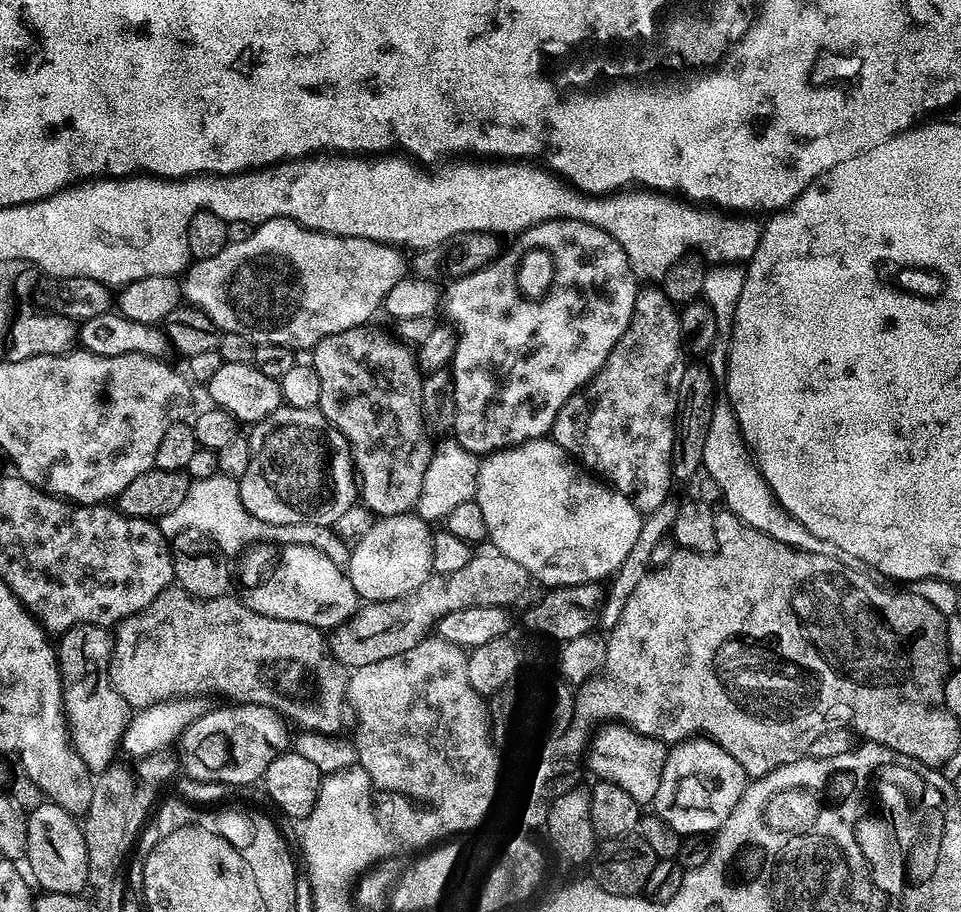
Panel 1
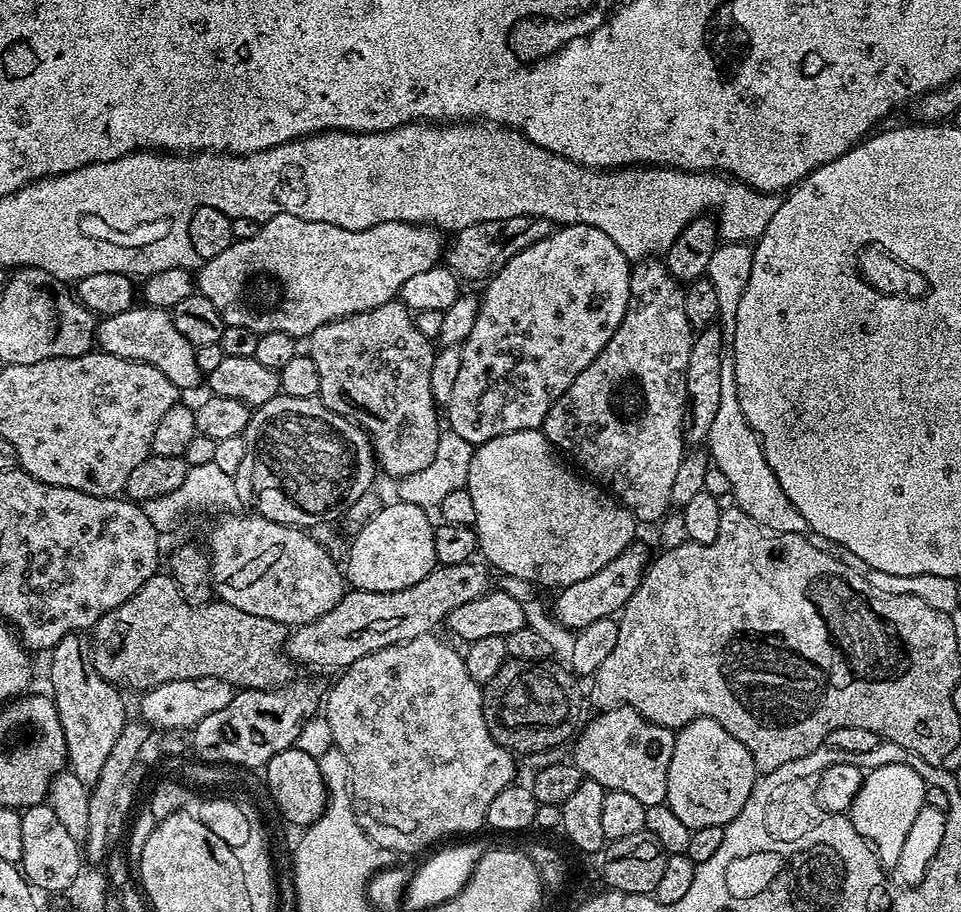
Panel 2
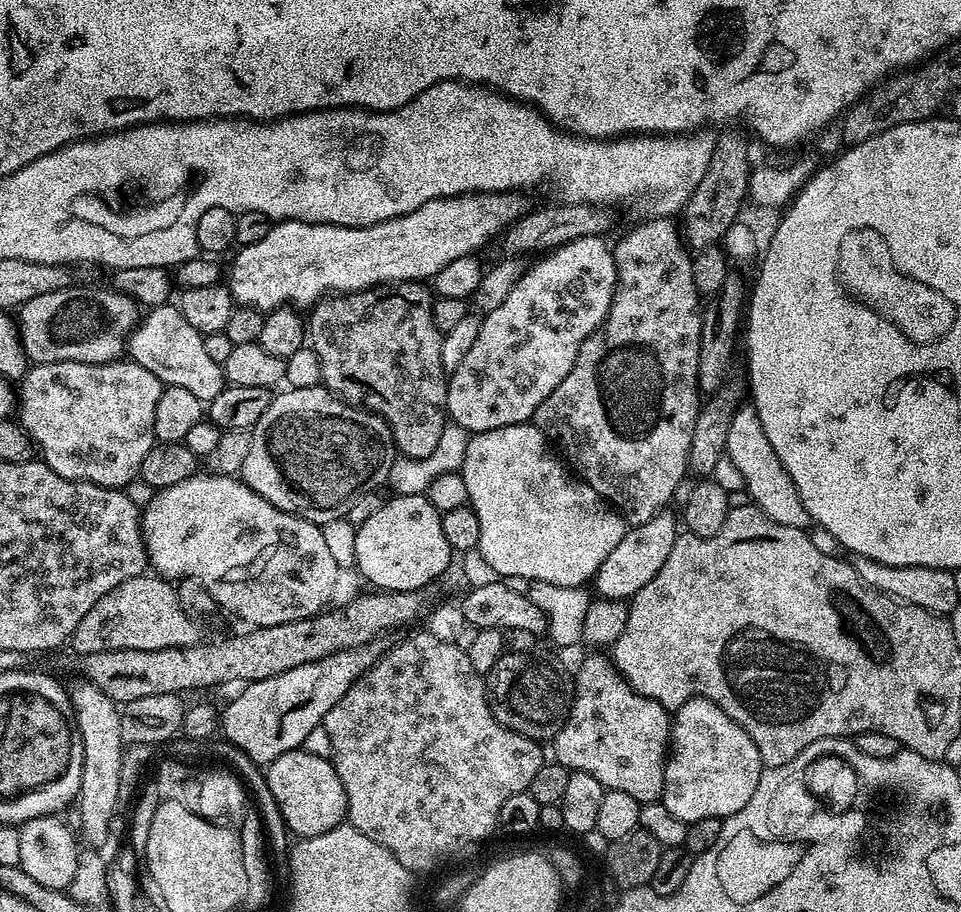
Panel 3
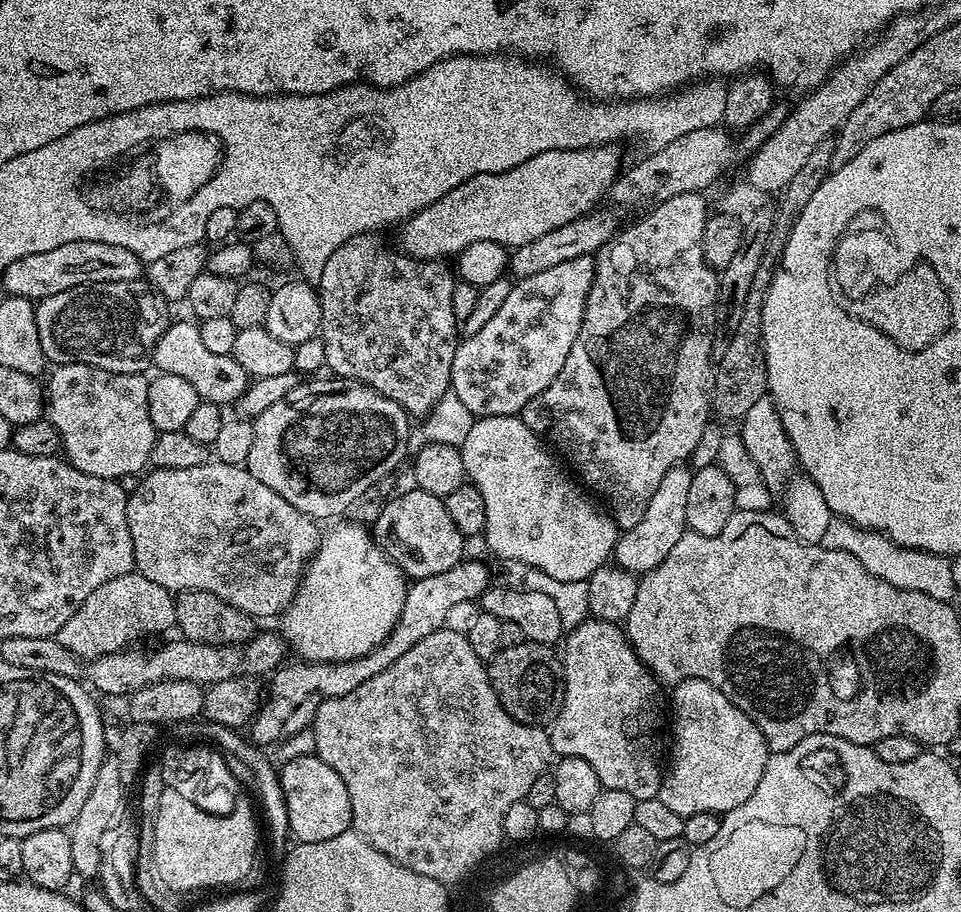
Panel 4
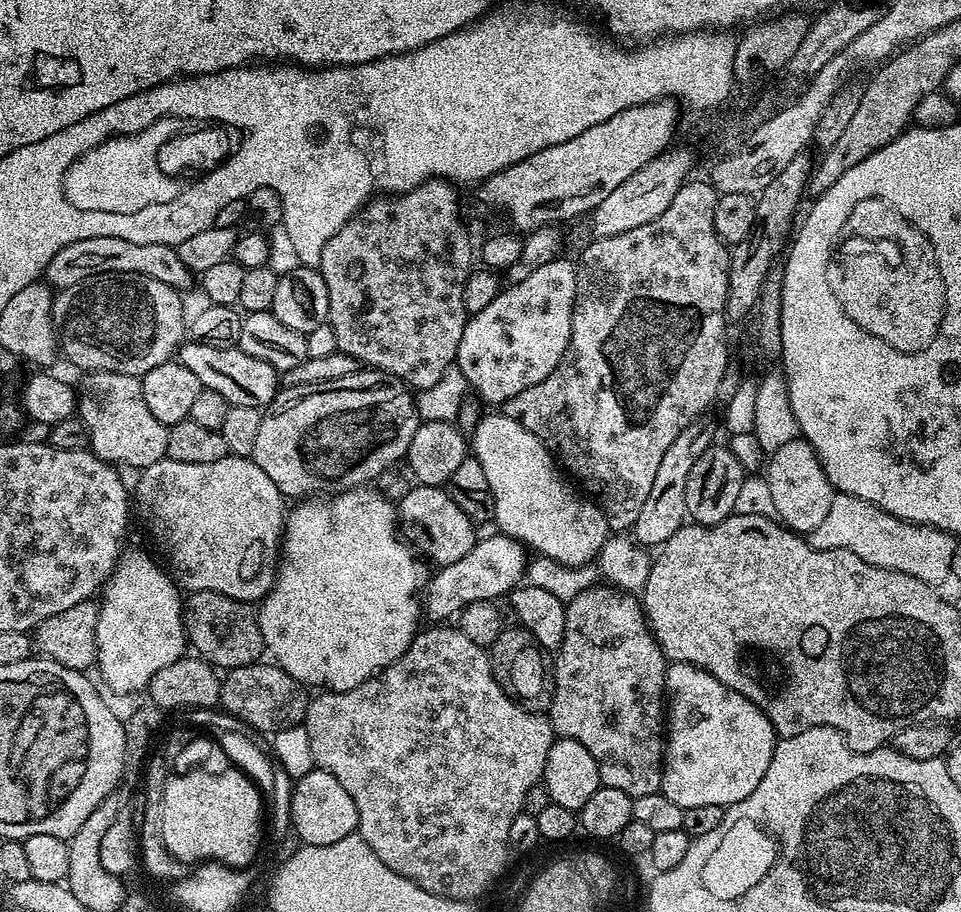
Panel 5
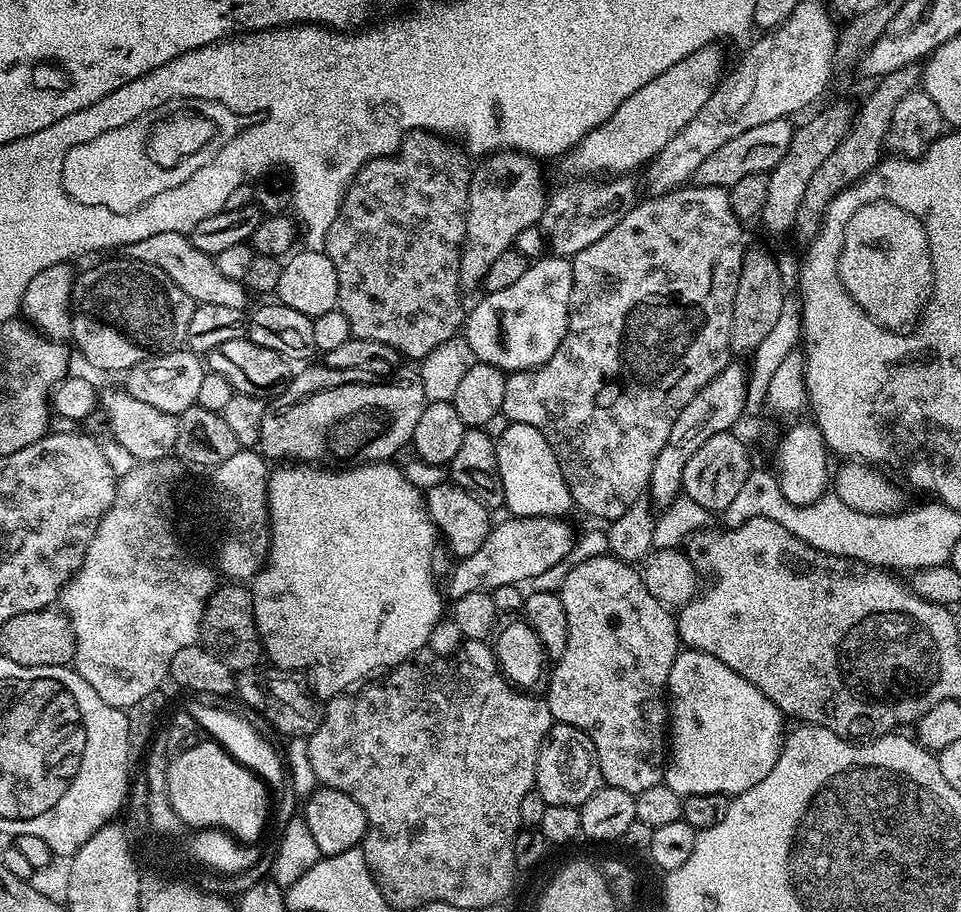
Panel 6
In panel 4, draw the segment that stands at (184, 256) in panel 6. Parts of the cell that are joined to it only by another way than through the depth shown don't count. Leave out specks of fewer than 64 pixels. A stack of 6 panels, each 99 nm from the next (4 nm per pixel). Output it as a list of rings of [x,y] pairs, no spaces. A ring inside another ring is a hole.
[[[89,240],[66,242],[66,246],[42,250],[42,254],[26,254],[26,258],[10,262],[10,266],[2,274],[5,288],[3,291],[10,296],[39,302],[50,298],[50,294],[62,294],[62,290],[70,290],[83,284],[139,280],[145,272],[145,261],[140,260],[134,250],[126,250],[126,246],[112,246],[106,242]]]

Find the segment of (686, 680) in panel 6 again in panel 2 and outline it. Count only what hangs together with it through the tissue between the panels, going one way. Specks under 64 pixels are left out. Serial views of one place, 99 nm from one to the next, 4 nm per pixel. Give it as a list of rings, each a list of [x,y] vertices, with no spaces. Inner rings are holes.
[[[708,716],[692,720],[676,732],[674,758],[670,758],[667,803],[681,822],[693,830],[702,826],[726,826],[750,798],[758,773],[750,750]]]

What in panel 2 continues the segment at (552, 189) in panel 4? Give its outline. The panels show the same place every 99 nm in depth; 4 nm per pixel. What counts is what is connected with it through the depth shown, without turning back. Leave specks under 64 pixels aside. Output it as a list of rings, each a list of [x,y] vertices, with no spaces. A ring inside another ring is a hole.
[[[283,212],[263,221],[254,238],[237,240],[218,258],[203,261],[200,276],[198,272],[198,292],[214,302],[227,326],[246,326],[246,330],[257,334],[281,332],[307,338],[326,322],[393,303],[402,282],[441,263],[446,240],[440,236],[441,229],[431,224],[382,222],[366,230],[346,230],[330,222],[314,222]]]

